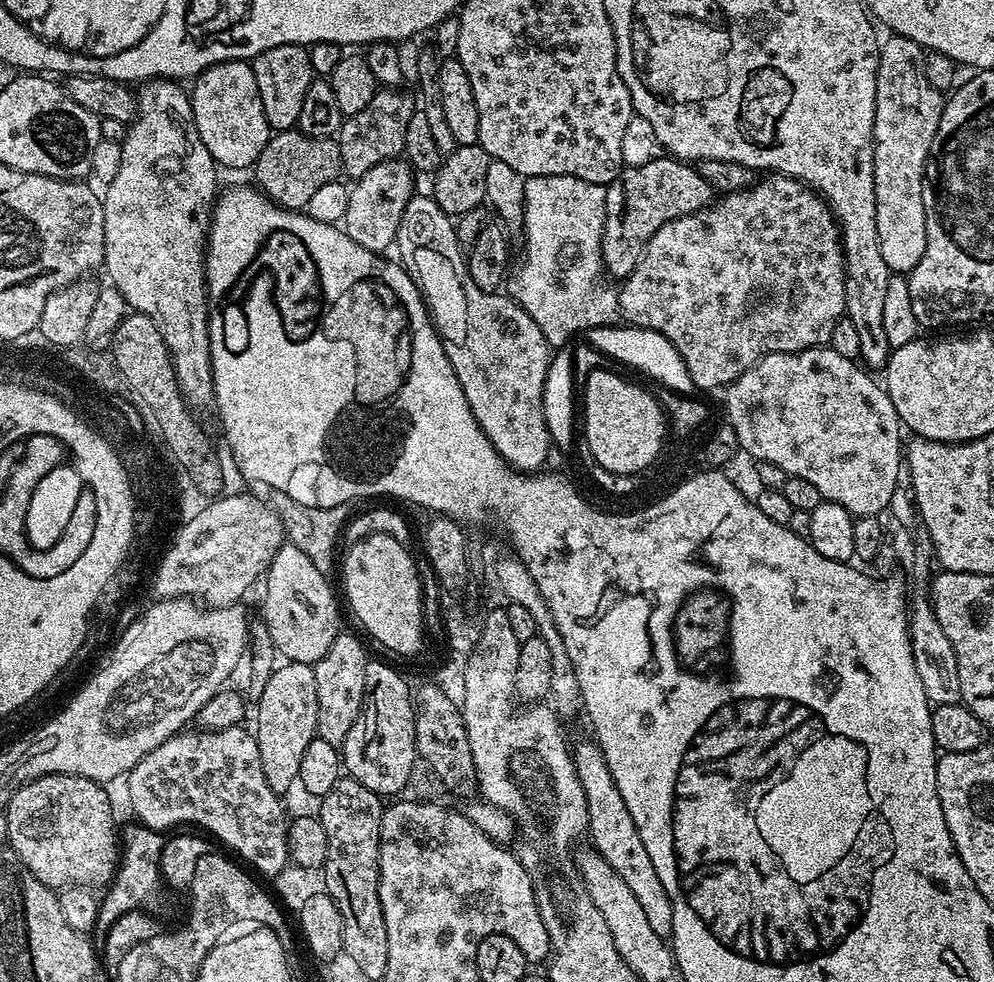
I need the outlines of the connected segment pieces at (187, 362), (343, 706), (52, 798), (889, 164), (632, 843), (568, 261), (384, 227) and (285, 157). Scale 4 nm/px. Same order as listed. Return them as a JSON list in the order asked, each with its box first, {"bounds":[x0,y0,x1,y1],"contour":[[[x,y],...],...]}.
[{"bounds":[102,78,218,410],"contour":[[[157,78],[146,80],[139,85],[135,93],[136,117],[127,125],[124,134],[124,143],[119,145],[120,165],[108,184],[108,189],[102,192],[104,202],[104,262],[103,267],[108,268],[108,276],[111,287],[116,288],[125,300],[129,309],[146,315],[162,334],[162,340],[169,350],[169,358],[172,360],[174,374],[177,375],[178,386],[181,388],[188,407],[192,410],[198,408],[213,407],[216,395],[214,394],[214,378],[212,377],[212,363],[210,362],[210,338],[208,337],[208,289],[204,282],[204,257],[208,243],[208,229],[212,222],[212,210],[216,203],[218,187],[216,188],[216,171],[218,165],[213,160],[210,150],[206,150],[206,142],[196,129],[194,114],[192,113],[192,97],[187,91],[180,89],[181,85],[171,78]]]},{"bounds":[315,630,370,746],"contour":[[[348,630],[341,631],[334,638],[330,650],[326,650],[319,662],[315,664],[316,685],[318,686],[318,726],[316,735],[319,739],[337,746],[346,742],[346,734],[350,734],[350,726],[360,716],[364,702],[364,687],[366,686],[366,666],[370,653],[364,649],[364,644],[356,636],[351,636]]]},{"bounds":[6,772,121,890],"contour":[[[55,772],[22,785],[9,801],[6,807],[8,844],[47,888],[63,890],[75,886],[96,890],[99,884],[107,885],[115,876],[121,859],[121,845],[116,820],[112,817],[112,800],[104,788],[107,787],[95,780]]]},{"bounds":[874,35,945,274],"contour":[[[889,35],[880,45],[880,65],[876,75],[876,109],[874,110],[874,198],[876,199],[876,225],[878,226],[878,246],[882,246],[882,258],[886,266],[894,274],[907,274],[922,262],[922,254],[926,254],[926,210],[924,209],[924,171],[928,165],[928,155],[934,142],[934,134],[938,130],[938,122],[942,118],[945,97],[927,81],[924,73],[925,49],[918,42],[905,36]]]},{"bounds":[571,742,674,938],"contour":[[[589,742],[571,749],[572,761],[578,774],[578,782],[582,782],[582,790],[586,794],[588,807],[587,835],[592,835],[591,847],[610,862],[610,866],[626,886],[630,886],[634,898],[646,913],[654,934],[665,938],[671,937],[674,926],[674,906],[670,902],[670,894],[666,894],[666,886],[658,878],[658,870],[654,870],[654,862],[650,862],[650,854],[646,854],[646,845],[642,843],[642,834],[638,834],[638,826],[634,826],[634,818],[630,818],[630,810],[626,810],[626,802],[622,802],[622,794],[618,794],[618,786],[610,774],[610,766],[606,766],[606,758],[599,744]]]},{"bounds":[511,176,620,346],"contour":[[[529,176],[524,182],[524,227],[522,229],[522,237],[524,236],[524,265],[515,272],[511,277],[512,292],[517,304],[526,310],[526,314],[530,314],[530,318],[534,318],[534,322],[538,322],[538,330],[542,330],[542,334],[547,338],[549,345],[564,346],[569,343],[567,341],[575,332],[581,334],[587,333],[589,329],[611,325],[617,319],[620,311],[620,298],[615,287],[611,288],[608,284],[600,281],[600,276],[604,272],[604,263],[602,262],[602,230],[604,229],[604,219],[606,218],[606,194],[607,187],[603,184],[595,184],[594,182],[586,182],[582,178],[574,178],[573,176]]]},{"bounds":[342,159,414,254],"contour":[[[399,159],[387,160],[378,166],[374,166],[374,170],[366,170],[366,174],[359,176],[353,183],[356,185],[353,186],[352,193],[348,196],[348,205],[344,208],[342,227],[345,234],[350,238],[354,238],[354,242],[358,242],[358,246],[362,246],[366,250],[381,254],[387,253],[387,248],[391,249],[396,243],[396,235],[398,234],[398,226],[402,222],[402,214],[414,195],[412,179],[414,179],[412,169],[408,167],[407,163],[401,162]]]},{"bounds":[254,130,341,210],"contour":[[[299,130],[276,132],[269,135],[254,165],[255,172],[255,183],[272,203],[283,208],[304,210],[336,175],[341,175],[340,145],[335,139],[314,138]]]}]

